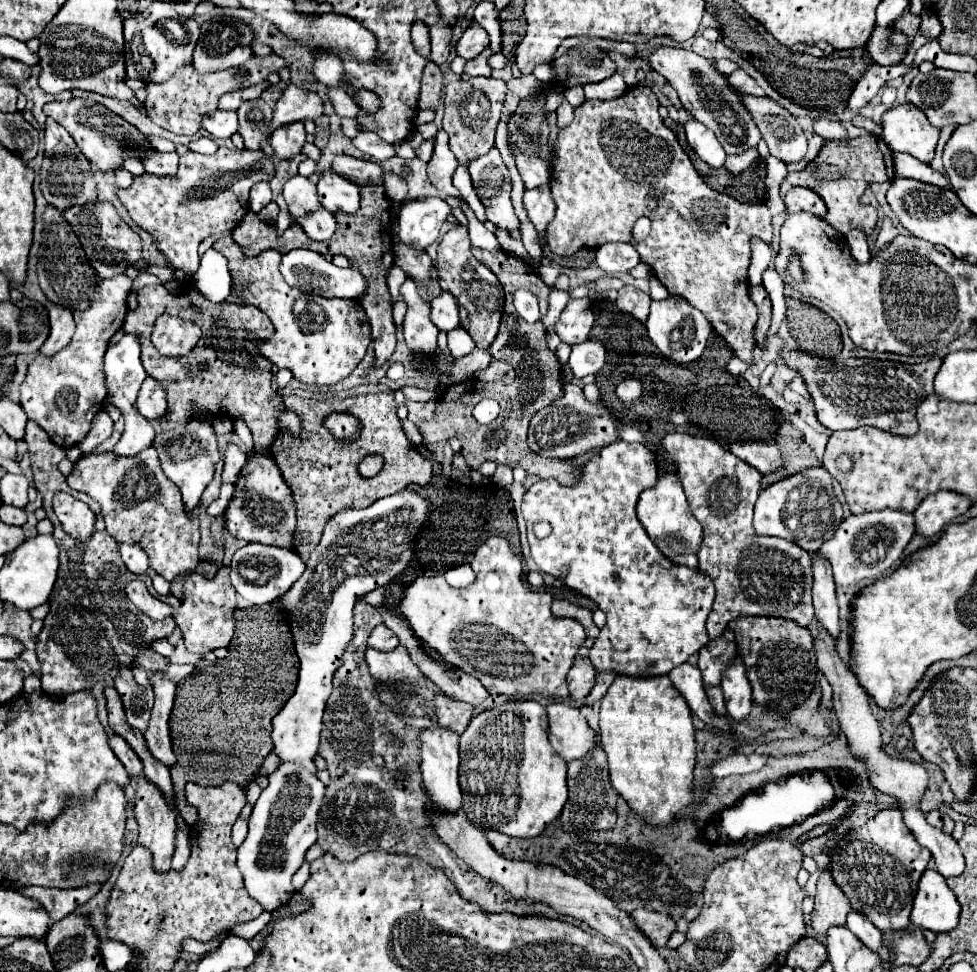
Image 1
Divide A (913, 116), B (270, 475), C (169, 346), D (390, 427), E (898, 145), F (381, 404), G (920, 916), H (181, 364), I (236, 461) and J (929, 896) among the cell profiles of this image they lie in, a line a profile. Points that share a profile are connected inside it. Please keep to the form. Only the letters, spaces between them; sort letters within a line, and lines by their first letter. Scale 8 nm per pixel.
A E
B
C
D F
G J
H
I

